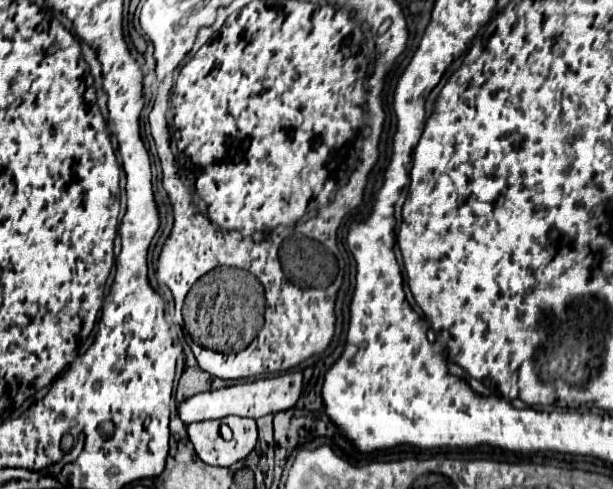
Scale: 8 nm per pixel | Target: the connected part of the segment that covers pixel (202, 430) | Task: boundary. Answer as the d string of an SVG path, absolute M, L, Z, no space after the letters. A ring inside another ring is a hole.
M226 416L188 424L188 436L198 458L210 466L232 466L244 460L258 442L258 426L254 418ZM220 424L228 424L234 432L232 440L220 436Z

